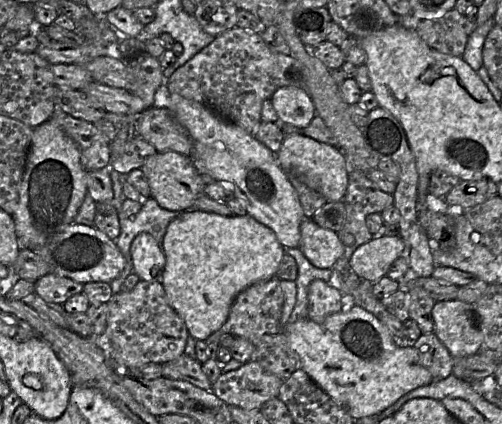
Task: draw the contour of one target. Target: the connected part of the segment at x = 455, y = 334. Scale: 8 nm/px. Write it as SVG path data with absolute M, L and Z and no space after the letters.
M460 300L438 301L432 310L433 333L453 358L478 354L483 335L473 315L473 304Z

